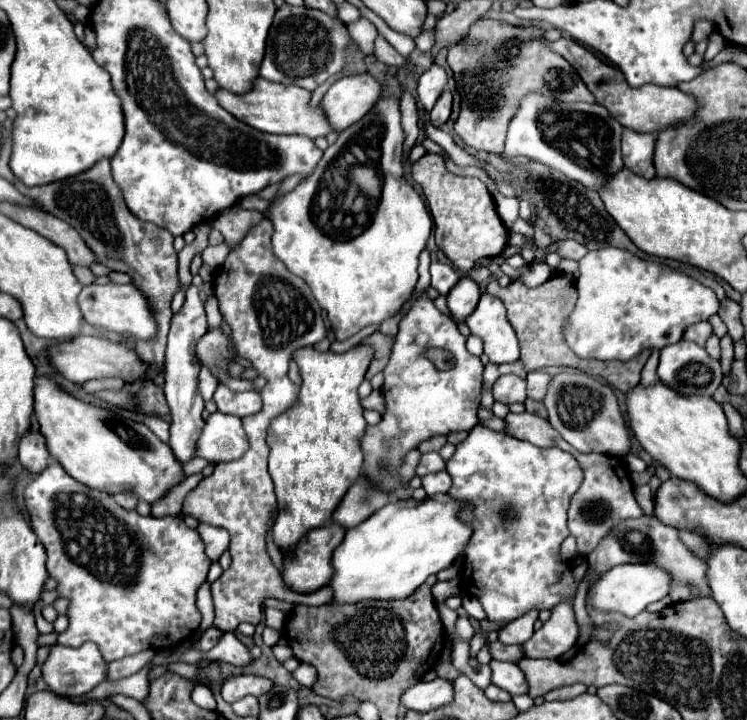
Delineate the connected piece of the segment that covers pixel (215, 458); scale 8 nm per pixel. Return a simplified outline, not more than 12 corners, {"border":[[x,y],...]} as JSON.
{"border":[[217,411],[205,421],[195,455],[209,463],[241,457],[241,419]]}

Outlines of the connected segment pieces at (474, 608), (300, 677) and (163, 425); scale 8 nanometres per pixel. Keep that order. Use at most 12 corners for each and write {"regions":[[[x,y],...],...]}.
{"regions":[[[471,595],[463,597],[463,609],[471,617],[485,619],[481,603]],[[301,663],[293,677],[301,685],[313,685],[317,671]],[[147,415],[143,423],[161,439],[169,441],[169,423]]]}

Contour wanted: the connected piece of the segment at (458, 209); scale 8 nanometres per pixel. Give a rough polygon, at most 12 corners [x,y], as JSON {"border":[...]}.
{"border":[[439,155],[411,167],[435,243],[467,273],[507,243],[483,181]]}

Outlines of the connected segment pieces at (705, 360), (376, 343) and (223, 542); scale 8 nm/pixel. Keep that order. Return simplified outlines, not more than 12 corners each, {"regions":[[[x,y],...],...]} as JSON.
{"regions":[[[685,339],[661,349],[657,375],[681,395],[711,397],[719,361]],[[383,333],[369,335],[363,343],[375,347],[375,359],[369,365],[367,379],[383,371],[395,337]],[[199,523],[205,553],[217,561],[229,547],[225,529]]]}

